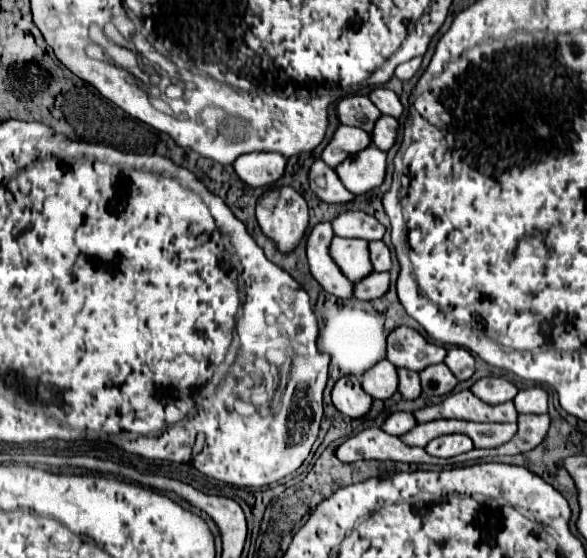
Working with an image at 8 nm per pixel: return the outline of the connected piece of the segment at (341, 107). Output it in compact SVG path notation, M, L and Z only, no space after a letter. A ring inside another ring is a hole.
M348 96L348 98L340 100L336 106L336 118L340 120L340 124L358 126L366 132L372 132L378 116L380 116L380 112L370 102L368 96Z

